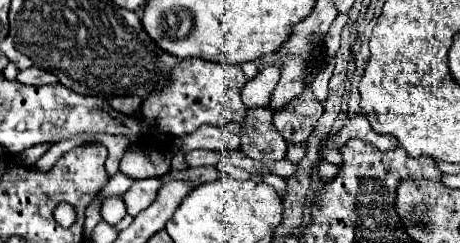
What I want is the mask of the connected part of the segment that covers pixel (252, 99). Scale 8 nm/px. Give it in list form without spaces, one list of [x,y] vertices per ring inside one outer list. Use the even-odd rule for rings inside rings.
[[[265,66],[253,80],[249,80],[245,84],[245,88],[241,90],[241,98],[243,104],[247,108],[261,108],[261,106],[269,106],[271,94],[279,82],[279,70],[273,70],[273,66]]]

